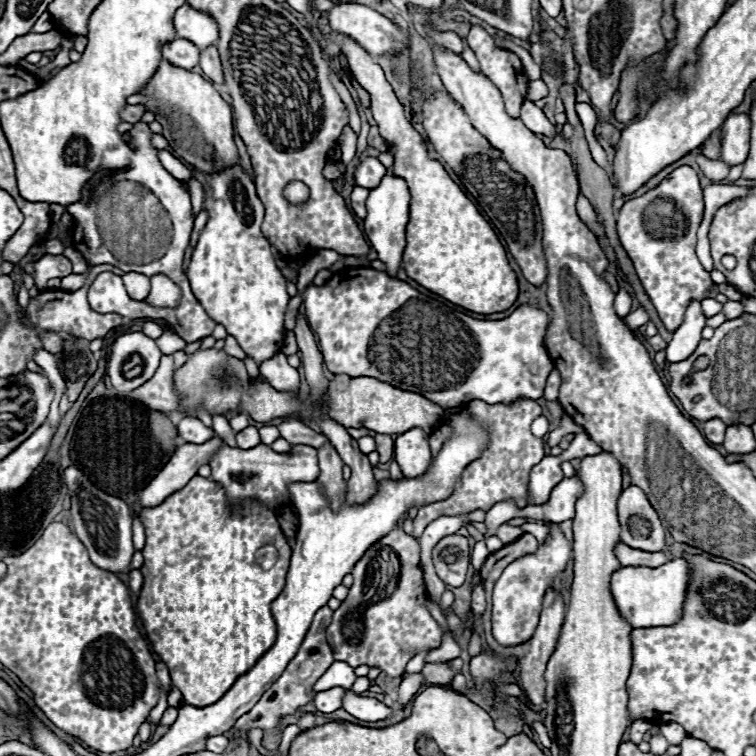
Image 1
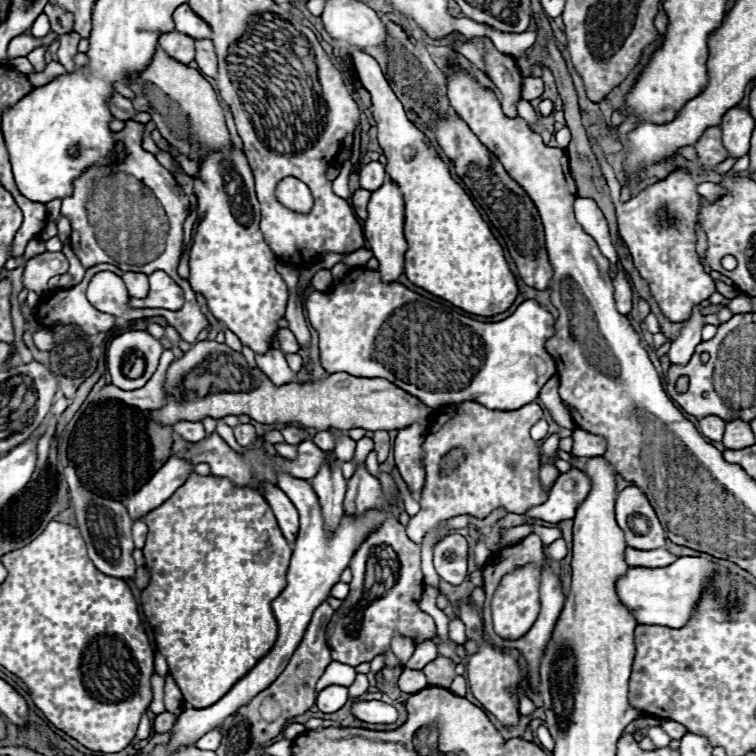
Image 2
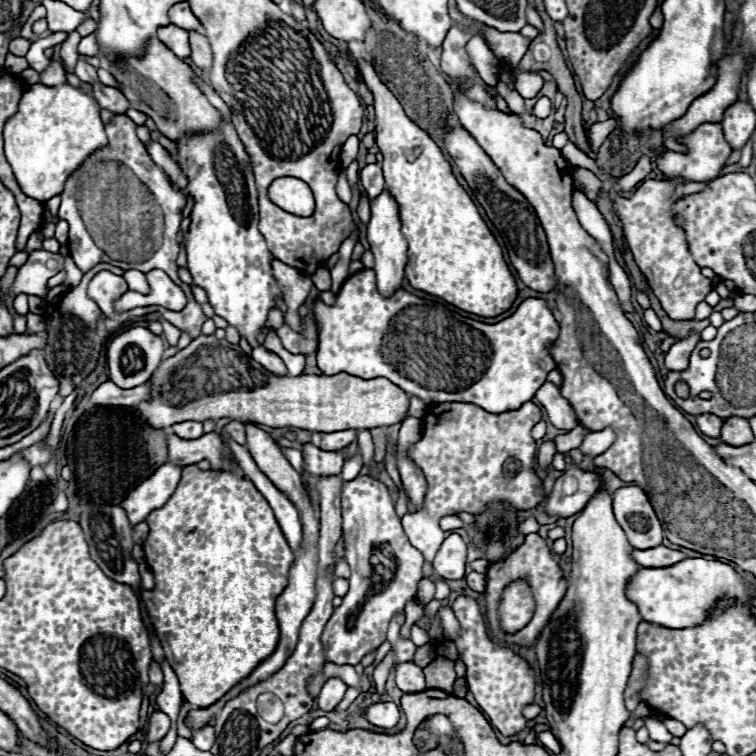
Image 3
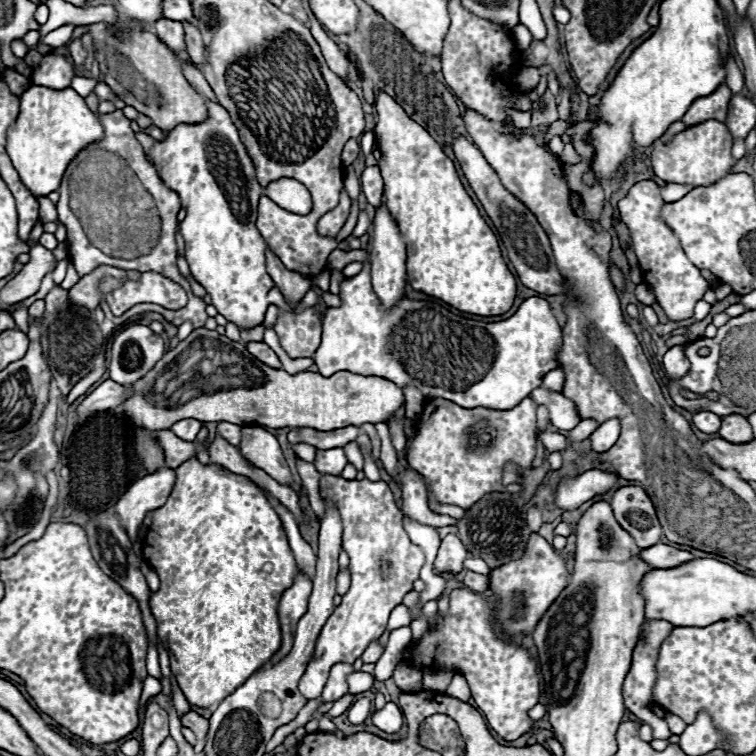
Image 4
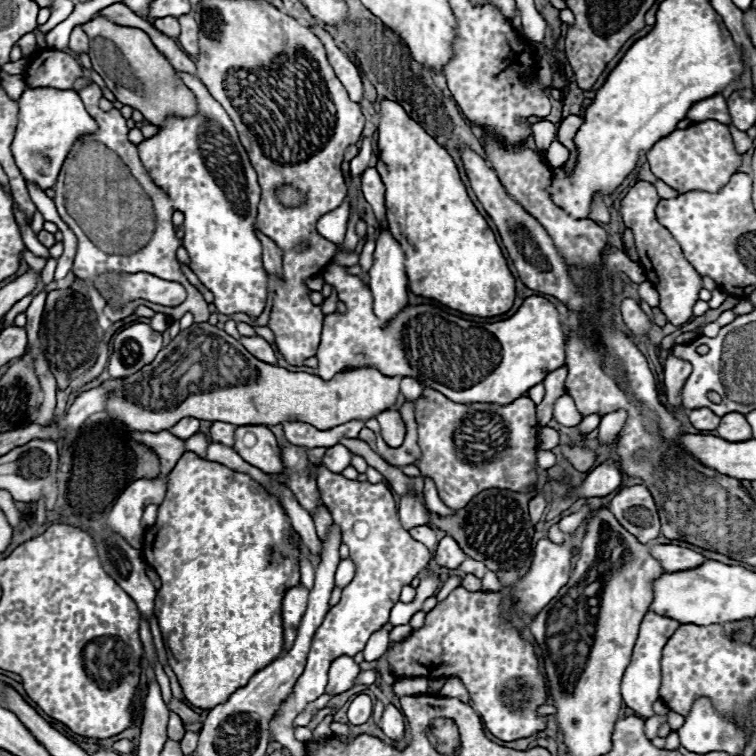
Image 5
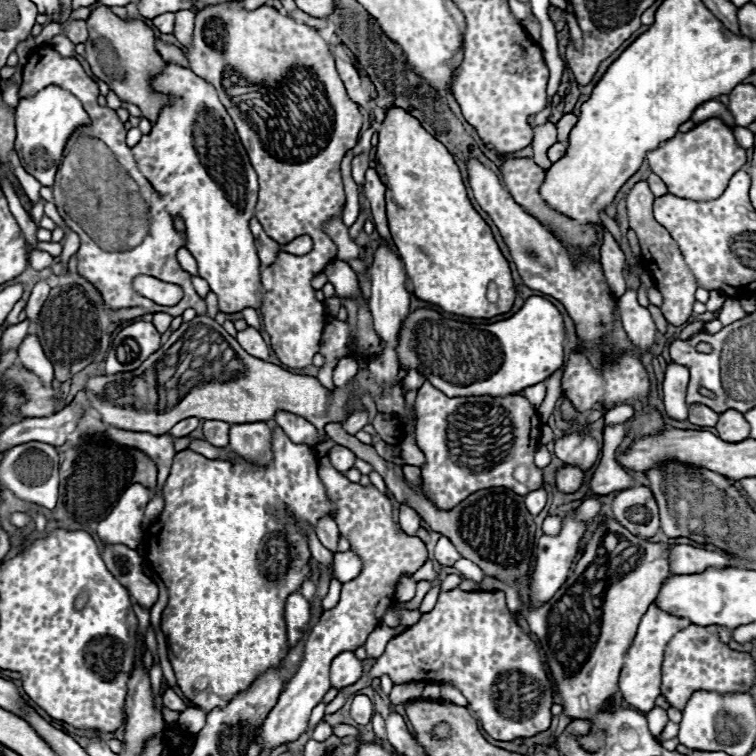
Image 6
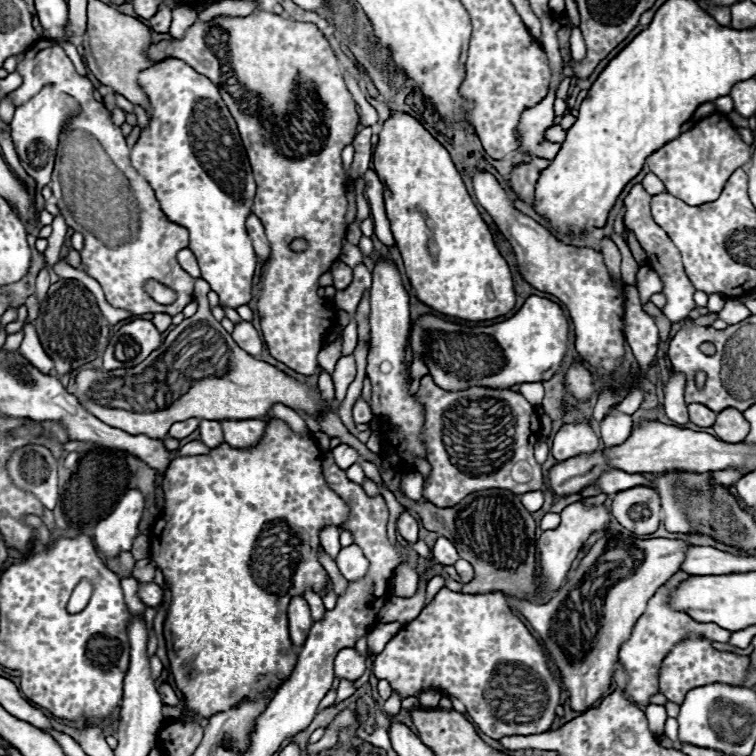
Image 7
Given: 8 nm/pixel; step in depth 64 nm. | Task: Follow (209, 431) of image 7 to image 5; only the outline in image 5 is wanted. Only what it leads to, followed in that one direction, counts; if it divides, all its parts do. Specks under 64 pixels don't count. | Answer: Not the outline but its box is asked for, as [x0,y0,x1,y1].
[210,422,234,446]

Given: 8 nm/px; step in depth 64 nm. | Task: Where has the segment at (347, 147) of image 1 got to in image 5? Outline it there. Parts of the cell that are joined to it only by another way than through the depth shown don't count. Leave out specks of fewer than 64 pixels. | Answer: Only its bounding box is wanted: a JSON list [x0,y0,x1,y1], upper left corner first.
[318,202,354,254]

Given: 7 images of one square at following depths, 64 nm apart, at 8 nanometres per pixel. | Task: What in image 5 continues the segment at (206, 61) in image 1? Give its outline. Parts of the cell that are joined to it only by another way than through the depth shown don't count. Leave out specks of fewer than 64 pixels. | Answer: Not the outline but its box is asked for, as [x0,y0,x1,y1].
[178,14,198,58]

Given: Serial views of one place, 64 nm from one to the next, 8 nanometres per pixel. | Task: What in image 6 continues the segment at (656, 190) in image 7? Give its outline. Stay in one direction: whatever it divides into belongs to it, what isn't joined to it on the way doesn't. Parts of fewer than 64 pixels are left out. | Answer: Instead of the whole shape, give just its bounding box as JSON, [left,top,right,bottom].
[648,174,668,196]

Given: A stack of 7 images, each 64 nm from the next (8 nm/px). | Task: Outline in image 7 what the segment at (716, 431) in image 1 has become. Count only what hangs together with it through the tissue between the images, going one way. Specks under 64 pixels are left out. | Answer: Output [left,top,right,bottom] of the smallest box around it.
[688,404,716,428]

